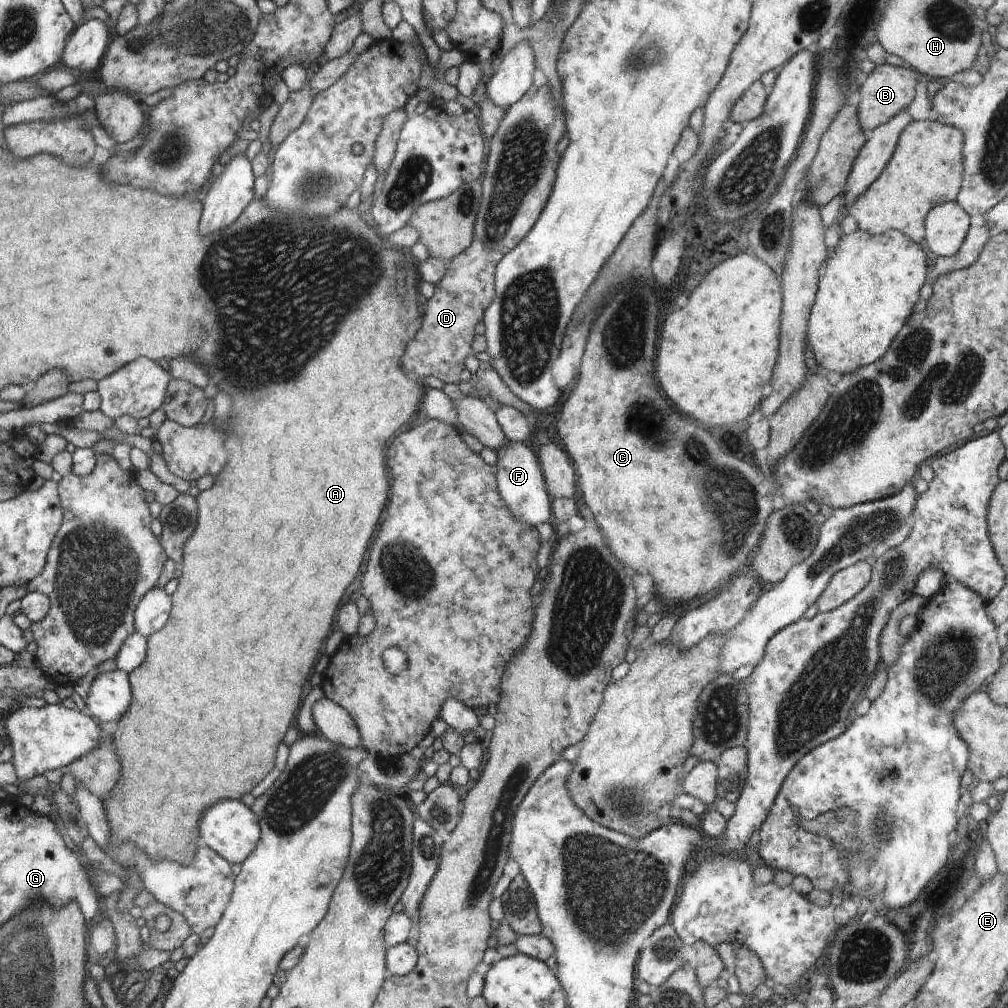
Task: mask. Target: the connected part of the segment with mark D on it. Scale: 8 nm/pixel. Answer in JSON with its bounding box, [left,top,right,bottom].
[400,84,565,385]

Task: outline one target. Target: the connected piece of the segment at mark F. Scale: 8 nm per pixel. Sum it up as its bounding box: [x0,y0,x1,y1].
[495,441,554,527]

